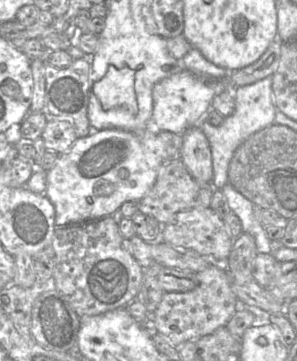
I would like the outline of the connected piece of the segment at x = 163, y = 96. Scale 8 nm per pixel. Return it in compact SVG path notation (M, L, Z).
M191 48L181 59L181 62L186 70L170 75L154 85L152 89L153 111L149 126L153 126L158 131L169 131L182 135L191 127L195 127L196 122L205 118L207 112L211 109L211 102L216 95L224 90L234 90L236 88L230 87L225 81L214 81L227 78L229 73L234 71L214 65L205 59L196 48Z

